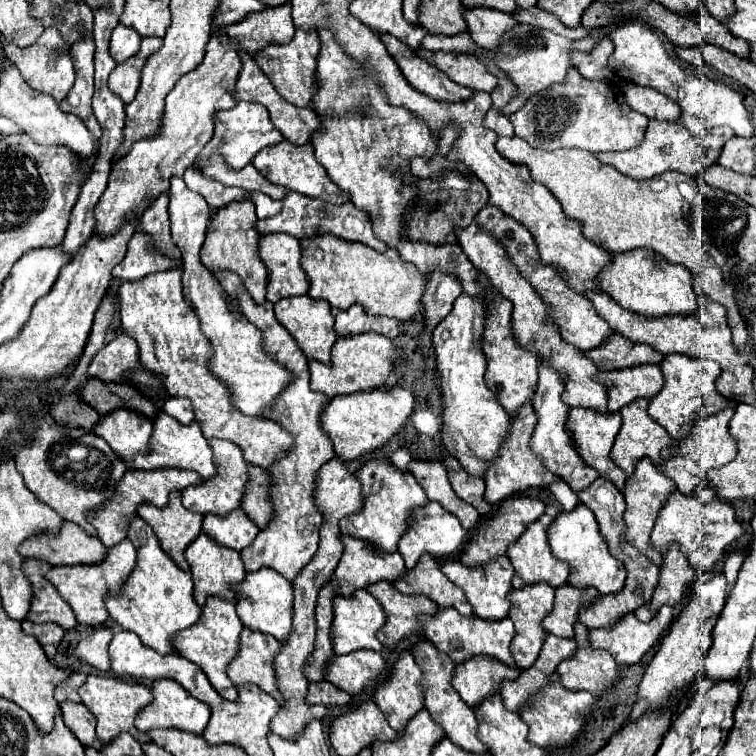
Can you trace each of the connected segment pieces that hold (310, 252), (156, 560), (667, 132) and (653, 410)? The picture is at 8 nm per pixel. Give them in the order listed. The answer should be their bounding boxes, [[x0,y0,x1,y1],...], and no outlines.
[[300,235,428,321],[106,515,200,653],[596,121,734,179],[648,353,730,439]]

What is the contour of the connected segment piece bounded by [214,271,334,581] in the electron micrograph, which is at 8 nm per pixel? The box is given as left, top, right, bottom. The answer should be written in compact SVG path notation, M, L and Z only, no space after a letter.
M216 271L214 277L222 283L226 293L236 299L246 319L262 331L262 347L266 349L266 353L294 375L294 379L282 389L278 399L274 399L274 403L262 413L264 419L278 423L284 431L288 431L294 437L292 449L288 453L282 453L278 457L278 463L272 463L272 467L266 471L270 475L270 501L274 505L274 517L258 533L258 537L246 549L240 551L246 571L270 567L280 575L284 575L288 581L292 581L318 549L318 529L322 525L322 513L318 511L312 493L316 487L318 469L334 457L332 441L320 429L320 413L328 405L328 397L308 387L310 385L308 361L304 353L298 349L292 335L276 321L272 309L274 305L270 301L264 301L262 305L254 303L254 299L250 299L246 287L242 285L240 277L234 275L232 271Z

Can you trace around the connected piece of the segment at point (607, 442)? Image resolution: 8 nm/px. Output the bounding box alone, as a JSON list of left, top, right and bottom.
[566,407,626,491]

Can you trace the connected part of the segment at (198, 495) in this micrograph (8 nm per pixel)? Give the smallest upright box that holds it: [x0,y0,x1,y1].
[182,439,248,515]

